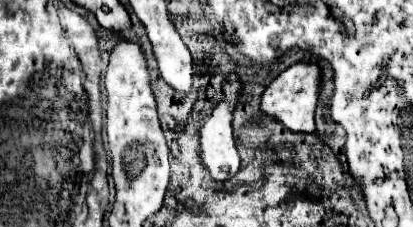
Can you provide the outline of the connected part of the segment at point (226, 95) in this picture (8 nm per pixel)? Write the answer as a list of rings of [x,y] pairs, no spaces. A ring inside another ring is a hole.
[[[231,73],[227,77],[227,81],[223,83],[223,99],[217,103],[211,117],[201,127],[201,159],[203,159],[205,167],[209,169],[209,173],[215,181],[225,181],[239,171],[239,153],[237,153],[237,147],[235,147],[233,131],[231,131],[231,119],[233,119],[233,109],[239,103],[241,91],[243,89],[241,89],[239,77],[235,73]]]

